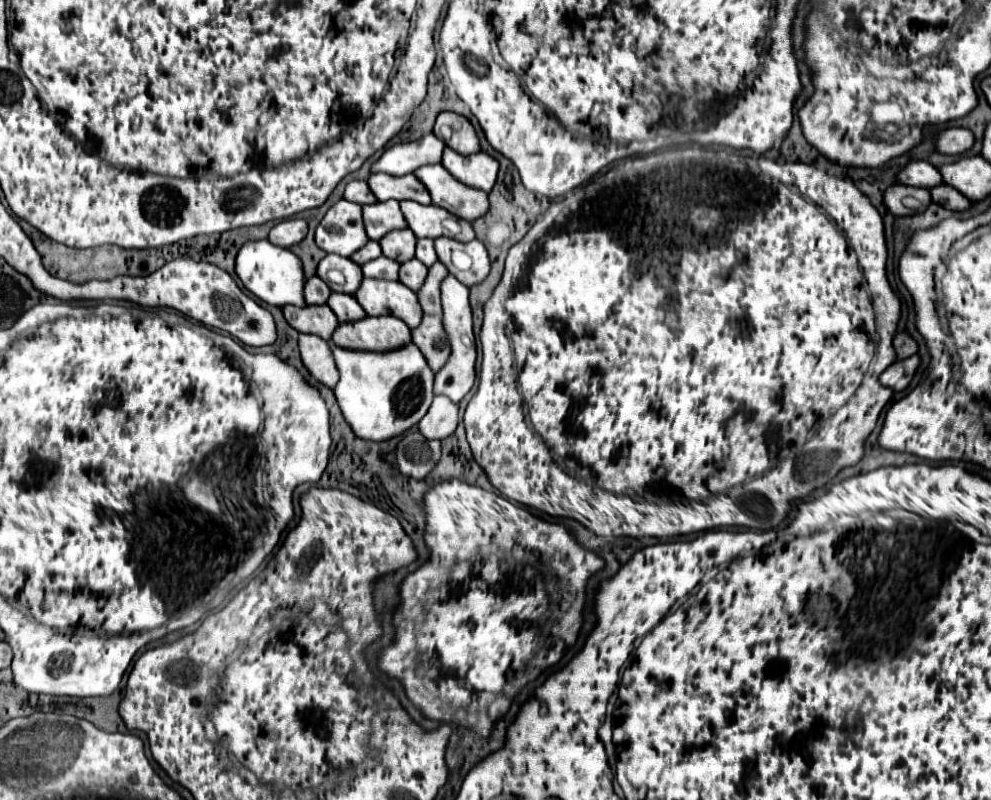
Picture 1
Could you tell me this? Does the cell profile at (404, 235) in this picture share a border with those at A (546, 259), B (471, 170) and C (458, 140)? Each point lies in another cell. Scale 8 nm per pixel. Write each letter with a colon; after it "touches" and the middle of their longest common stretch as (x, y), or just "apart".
A: apart
B: apart
C: apart

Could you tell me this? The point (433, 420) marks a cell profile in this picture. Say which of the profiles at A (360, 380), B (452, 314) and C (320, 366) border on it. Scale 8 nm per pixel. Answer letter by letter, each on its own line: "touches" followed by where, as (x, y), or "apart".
A: touches (426, 412)
B: touches (448, 397)
C: apart

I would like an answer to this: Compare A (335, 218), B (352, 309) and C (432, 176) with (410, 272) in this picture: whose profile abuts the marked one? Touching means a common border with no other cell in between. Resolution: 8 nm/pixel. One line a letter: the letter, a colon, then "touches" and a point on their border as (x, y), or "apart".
A: apart
B: apart
C: apart

